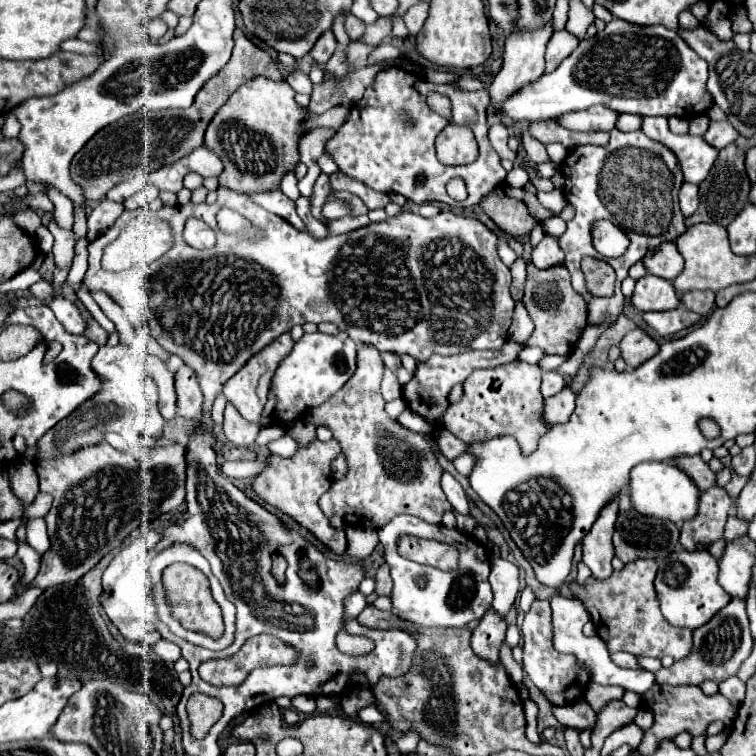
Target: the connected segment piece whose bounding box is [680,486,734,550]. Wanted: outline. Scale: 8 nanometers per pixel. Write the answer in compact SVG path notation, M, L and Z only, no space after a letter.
M710 488L700 498L700 514L680 528L680 544L684 550L706 550L722 538L728 510L734 504L726 488Z

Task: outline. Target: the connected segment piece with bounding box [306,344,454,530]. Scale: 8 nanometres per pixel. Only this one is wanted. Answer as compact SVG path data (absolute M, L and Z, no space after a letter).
M360 344L358 346L358 368L354 376L350 378L348 384L336 396L332 396L326 404L320 404L320 408L314 408L308 412L308 420L316 426L326 426L332 430L334 438L338 440L342 452L348 458L348 474L344 480L332 482L330 490L320 498L320 508L322 512L330 518L338 514L348 526L358 526L366 530L378 530L386 522L390 522L398 514L414 514L420 516L422 520L428 522L440 522L444 512L454 510L452 504L448 504L442 488L440 488L440 476L442 476L442 466L438 464L438 458L432 454L428 442L424 440L422 434L414 434L408 428L400 426L400 422L392 420L386 410L384 410L384 398L380 394L380 380L384 376L384 362L382 356L376 348L370 344Z

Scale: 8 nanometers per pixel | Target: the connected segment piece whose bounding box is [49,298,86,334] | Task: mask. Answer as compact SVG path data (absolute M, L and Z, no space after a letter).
M58 298L56 302L50 302L49 307L52 308L54 316L64 324L64 328L72 334L82 334L86 328L86 320L82 318L80 310L76 304L68 302L66 298Z

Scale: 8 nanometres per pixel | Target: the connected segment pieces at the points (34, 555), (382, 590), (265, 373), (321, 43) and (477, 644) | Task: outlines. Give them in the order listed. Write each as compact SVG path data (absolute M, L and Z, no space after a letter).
M16 538L16 544L18 544L18 556L24 564L24 576L20 578L20 592L16 592L16 598L20 598L26 592L26 584L36 578L36 572L40 566L40 554L34 548L30 548L28 542L22 542Z
M382 566L376 572L376 594L390 596L390 570L388 570L388 566Z
M282 334L278 340L274 340L272 344L268 344L268 348L264 348L264 352L258 352L256 356L252 356L252 360L248 360L248 364L236 374L232 376L232 380L228 380L228 384L224 384L224 394L230 402L234 402L234 406L238 408L238 412L250 420L250 422L258 422L266 404L266 394L268 394L268 386L272 382L272 376L280 364L280 360L284 356L288 356L288 352L292 350L294 342L290 338L290 334Z
M328 30L328 32L324 32L320 36L320 40L316 40L316 44L314 44L312 52L310 52L310 58L316 64L322 66L322 64L326 64L330 60L330 56L334 54L334 50L336 50L336 38L334 38L332 30Z
M488 610L480 624L472 632L470 646L482 660L488 660L490 664L498 664L498 650L506 638L506 622L494 612Z

